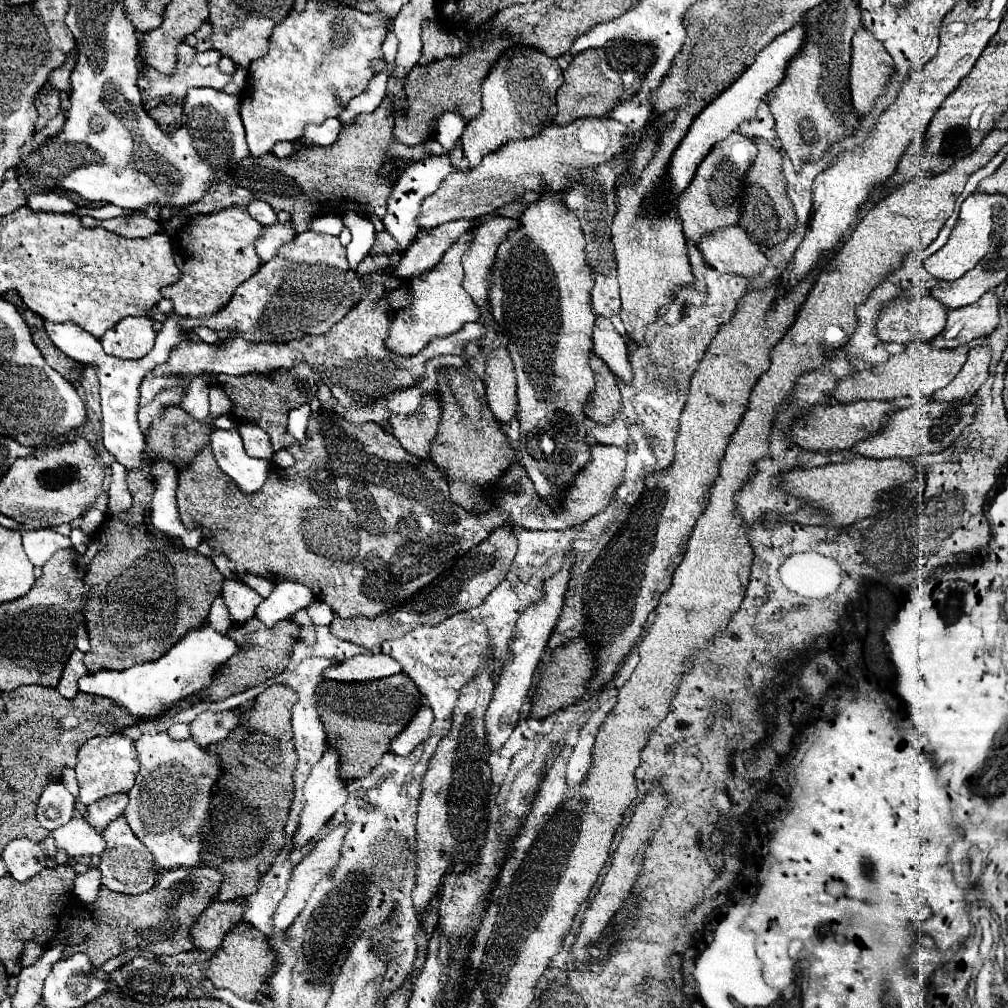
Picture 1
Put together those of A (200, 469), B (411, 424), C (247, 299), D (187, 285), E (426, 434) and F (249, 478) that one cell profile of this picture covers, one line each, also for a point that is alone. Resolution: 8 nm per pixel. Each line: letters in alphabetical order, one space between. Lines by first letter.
A
B E
C
D
F

